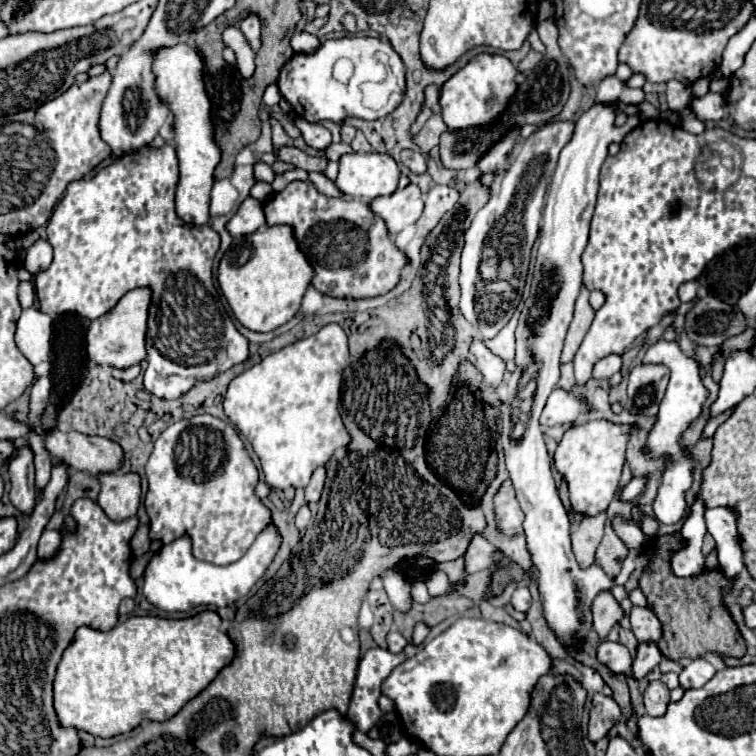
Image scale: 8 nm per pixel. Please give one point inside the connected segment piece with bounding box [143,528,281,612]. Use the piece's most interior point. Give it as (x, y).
(174, 581)

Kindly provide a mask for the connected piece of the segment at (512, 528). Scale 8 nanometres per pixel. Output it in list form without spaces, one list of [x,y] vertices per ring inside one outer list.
[[[507,478],[493,496],[493,506],[497,530],[507,538],[523,536],[523,510],[515,500],[515,488],[511,484],[511,478]]]

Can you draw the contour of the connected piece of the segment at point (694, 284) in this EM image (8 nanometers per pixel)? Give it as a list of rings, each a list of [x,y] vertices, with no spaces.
[[[691,280],[691,282],[685,282],[681,288],[679,288],[679,298],[683,302],[691,302],[697,298],[697,288],[699,288],[699,282],[697,280]]]

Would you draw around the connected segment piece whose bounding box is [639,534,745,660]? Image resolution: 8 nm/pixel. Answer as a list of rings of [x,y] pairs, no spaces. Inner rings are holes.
[[[667,534],[665,538],[653,540],[653,550],[645,550],[649,556],[649,564],[639,578],[639,586],[647,596],[649,606],[657,614],[663,624],[663,636],[659,640],[661,654],[677,660],[677,658],[697,658],[703,652],[711,650],[727,656],[743,656],[745,642],[743,636],[723,604],[723,588],[733,586],[733,580],[727,580],[721,570],[703,572],[691,580],[675,580],[669,568],[669,552],[675,548],[675,534]],[[661,542],[669,546],[659,546]]]

